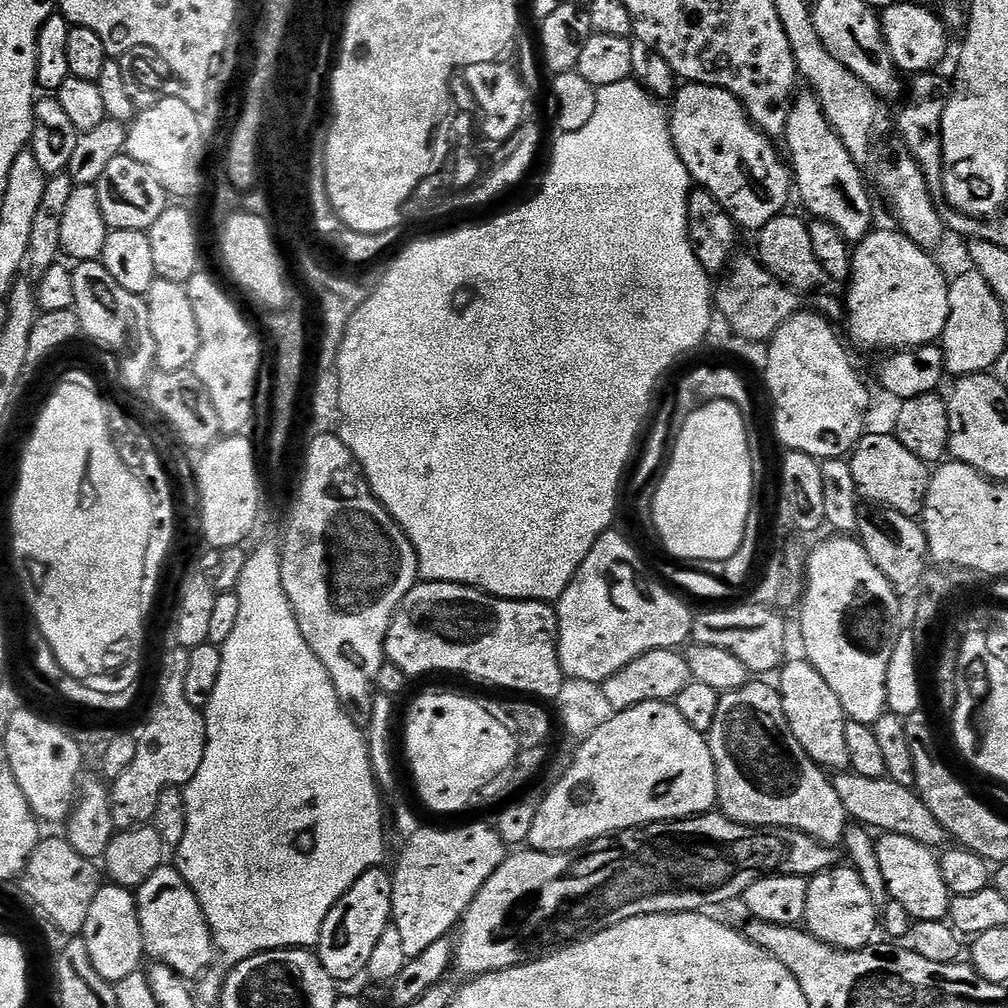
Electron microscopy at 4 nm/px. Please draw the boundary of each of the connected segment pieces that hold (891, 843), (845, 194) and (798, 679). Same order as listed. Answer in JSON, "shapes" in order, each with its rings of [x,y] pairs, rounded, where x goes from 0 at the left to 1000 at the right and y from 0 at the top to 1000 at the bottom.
{"shapes":[[[[877,827],[872,831],[874,833],[867,837],[867,843],[875,859],[875,871],[879,871],[882,890],[893,895],[906,914],[940,913],[942,886],[938,875],[935,875],[930,846],[924,840],[893,827]]],[[[805,89],[789,92],[784,109],[782,124],[777,140],[782,141],[781,154],[788,176],[788,190],[802,205],[802,214],[823,220],[834,230],[838,238],[852,240],[866,229],[865,198],[861,195],[861,187],[857,184],[854,164],[839,149],[835,137],[823,125],[815,105]]],[[[801,653],[793,654],[783,654],[772,667],[776,692],[779,697],[784,698],[782,719],[788,732],[792,732],[792,740],[800,744],[809,758],[829,768],[842,765],[845,757],[843,744],[839,740],[839,720],[843,715],[835,704],[835,696],[831,696],[831,688],[823,685],[819,673],[815,673],[809,661]]]]}

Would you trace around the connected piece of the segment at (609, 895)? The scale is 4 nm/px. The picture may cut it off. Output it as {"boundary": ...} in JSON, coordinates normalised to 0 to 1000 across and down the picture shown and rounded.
{"boundary":[[[707,804],[696,810],[684,810],[681,813],[661,813],[654,817],[645,817],[637,821],[624,821],[621,825],[610,826],[596,834],[593,839],[580,839],[569,845],[529,845],[527,843],[512,843],[509,847],[501,848],[498,859],[486,867],[482,879],[474,883],[470,895],[460,905],[454,918],[456,930],[450,933],[450,960],[456,963],[460,970],[480,968],[484,964],[493,964],[503,960],[512,960],[516,956],[524,956],[527,952],[536,952],[539,948],[546,948],[549,944],[563,939],[564,937],[591,925],[601,923],[605,919],[613,919],[613,915],[621,915],[625,911],[634,909],[652,909],[662,905],[692,905],[702,903],[705,897],[722,897],[725,893],[733,894],[738,884],[750,873],[757,873],[759,869],[797,869],[805,871],[821,861],[830,860],[828,840],[814,837],[804,827],[793,825],[790,821],[748,821],[745,817],[734,817],[723,810]]]}

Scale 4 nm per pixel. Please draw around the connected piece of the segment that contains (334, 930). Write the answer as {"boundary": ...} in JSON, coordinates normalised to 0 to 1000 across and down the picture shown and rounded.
{"boundary":[[[378,859],[363,863],[363,867],[359,867],[359,871],[355,871],[355,875],[351,875],[351,879],[347,879],[347,883],[343,883],[343,887],[339,887],[339,891],[335,891],[335,895],[329,900],[327,907],[323,907],[323,915],[319,915],[315,947],[323,966],[327,966],[334,974],[349,972],[352,968],[360,969],[364,965],[367,946],[371,943],[371,938],[375,936],[375,931],[379,931],[379,927],[387,919],[389,911],[389,865],[383,862],[384,860]]]}

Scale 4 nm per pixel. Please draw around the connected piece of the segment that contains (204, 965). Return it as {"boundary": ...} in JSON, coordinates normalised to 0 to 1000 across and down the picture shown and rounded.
{"boundary":[[[161,859],[145,871],[138,881],[134,882],[135,898],[137,899],[137,915],[141,919],[141,935],[143,943],[152,953],[163,955],[187,974],[192,973],[193,968],[198,968],[210,956],[210,951],[215,951],[214,936],[210,934],[210,924],[204,915],[204,907],[200,903],[198,893],[188,883],[185,871],[173,859]]]}

